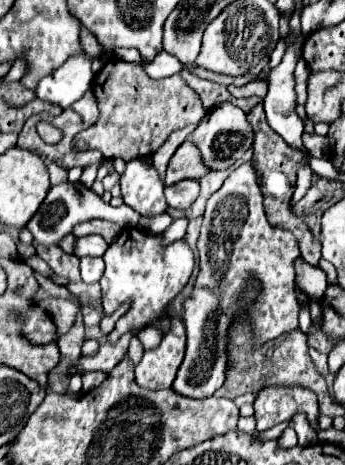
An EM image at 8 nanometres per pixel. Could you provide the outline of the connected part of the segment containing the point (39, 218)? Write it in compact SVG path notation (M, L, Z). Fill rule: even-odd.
M64 182L64 184L58 184L58 186L52 186L50 188L48 196L44 198L42 206L32 216L32 220L28 222L26 228L32 232L32 236L34 236L34 240L38 244L44 244L44 246L60 246L62 238L68 236L74 230L74 226L80 224L80 222L88 222L88 220L100 218L100 220L116 223L124 229L136 227L140 217L137 212L134 212L132 208L128 208L126 204L122 204L118 208L106 204L100 196L96 196L82 182Z

